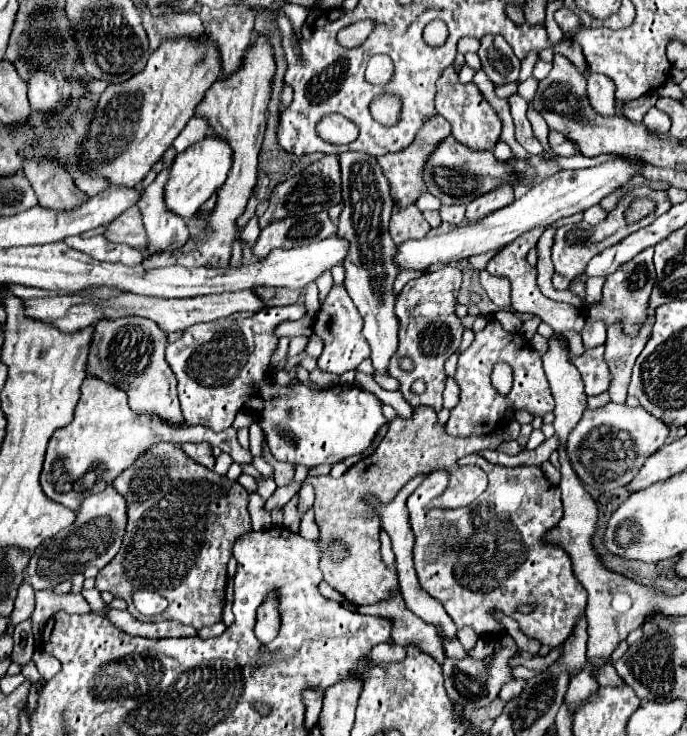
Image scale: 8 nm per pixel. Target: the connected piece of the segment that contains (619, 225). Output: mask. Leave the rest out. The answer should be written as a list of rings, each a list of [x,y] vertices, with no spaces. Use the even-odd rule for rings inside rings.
[[[638,186],[636,190],[630,190],[628,194],[624,194],[624,196],[620,198],[620,202],[616,204],[616,208],[614,208],[612,212],[608,212],[608,216],[604,218],[604,222],[600,222],[600,224],[596,224],[596,226],[588,226],[586,222],[580,222],[580,224],[566,224],[566,226],[558,228],[552,246],[554,270],[556,270],[558,274],[570,278],[570,280],[578,278],[578,276],[584,272],[586,264],[592,260],[592,256],[600,254],[602,250],[614,246],[614,244],[618,244],[618,242],[622,242],[628,234],[632,234],[632,232],[636,232],[636,230],[650,225],[660,214],[664,214],[668,208],[670,208],[670,200],[666,198],[666,194],[664,194],[662,190],[654,190],[654,188],[650,188],[650,186]],[[640,196],[654,198],[656,204],[658,204],[658,208],[656,208],[656,212],[643,218],[640,222],[628,224],[628,222],[624,220],[624,210],[630,206],[630,202],[632,202],[634,198],[640,198]]]

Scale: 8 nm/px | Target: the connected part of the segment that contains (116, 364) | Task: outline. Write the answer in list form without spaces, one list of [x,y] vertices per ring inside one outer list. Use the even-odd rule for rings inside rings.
[[[132,316],[132,318],[104,320],[96,328],[96,340],[92,340],[90,344],[86,376],[96,376],[104,382],[112,382],[120,386],[128,394],[128,406],[136,414],[154,414],[168,424],[186,426],[184,416],[180,414],[176,376],[172,374],[170,368],[164,368],[162,362],[158,360],[164,356],[164,348],[166,348],[164,330],[160,330],[154,322],[146,318]]]

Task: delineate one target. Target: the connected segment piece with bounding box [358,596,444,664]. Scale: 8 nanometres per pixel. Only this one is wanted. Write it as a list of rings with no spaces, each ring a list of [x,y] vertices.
[[[402,596],[392,598],[392,600],[382,600],[372,606],[360,606],[358,610],[362,614],[370,616],[384,616],[392,622],[392,638],[396,640],[398,646],[406,646],[408,642],[422,652],[430,654],[438,664],[444,662],[444,648],[440,638],[436,636],[436,628],[428,626],[426,622],[420,622],[416,614],[412,614],[406,606],[400,606]]]

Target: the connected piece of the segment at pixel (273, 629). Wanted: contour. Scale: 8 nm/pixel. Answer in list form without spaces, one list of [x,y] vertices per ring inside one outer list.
[[[276,594],[268,596],[268,602],[264,602],[258,610],[258,622],[256,622],[256,636],[260,642],[268,644],[276,638],[280,628],[280,612],[278,612],[280,598]]]

